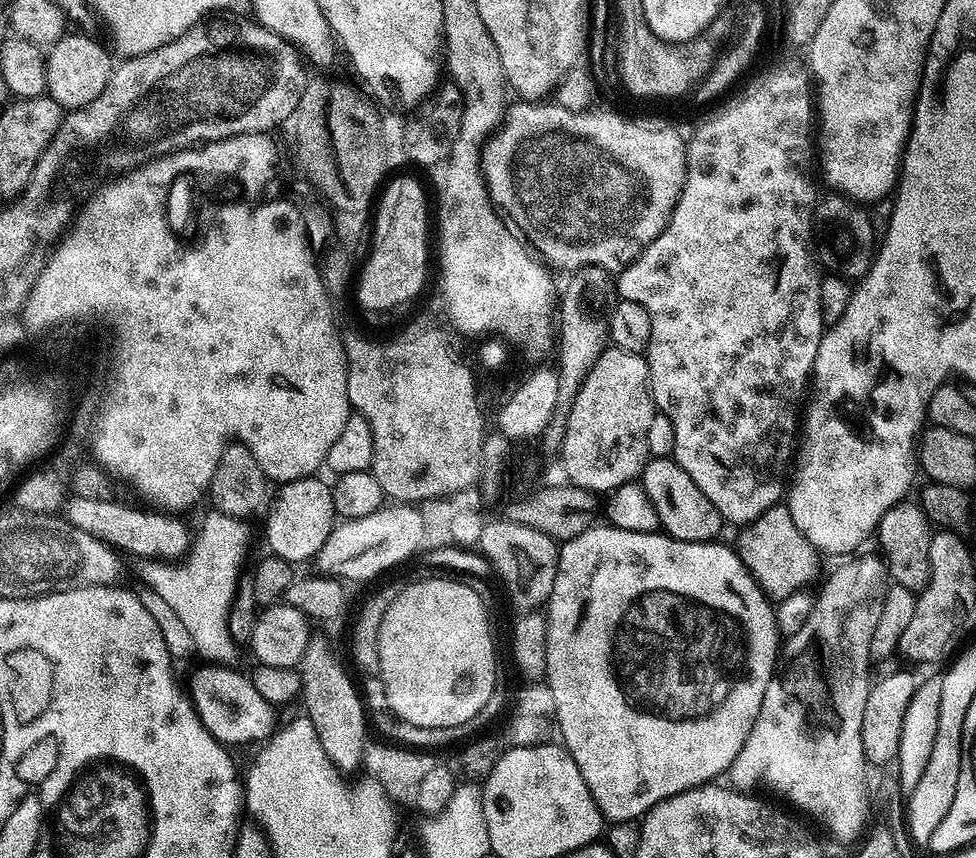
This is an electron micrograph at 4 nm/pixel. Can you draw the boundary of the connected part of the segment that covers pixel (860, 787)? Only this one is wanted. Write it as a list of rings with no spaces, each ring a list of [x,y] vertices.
[[[860,556],[842,565],[825,582],[820,596],[818,592],[812,603],[810,618],[802,622],[802,630],[787,637],[778,671],[773,675],[770,686],[766,686],[754,730],[726,773],[727,779],[732,779],[729,780],[731,787],[747,793],[760,790],[756,788],[769,788],[782,799],[789,800],[793,809],[801,808],[805,817],[821,820],[840,840],[859,837],[865,831],[864,823],[868,820],[870,792],[867,792],[868,784],[864,781],[866,761],[862,750],[862,714],[866,714],[870,687],[868,670],[870,674],[873,663],[870,638],[878,626],[882,602],[889,590],[884,580],[886,565],[883,559]]]

